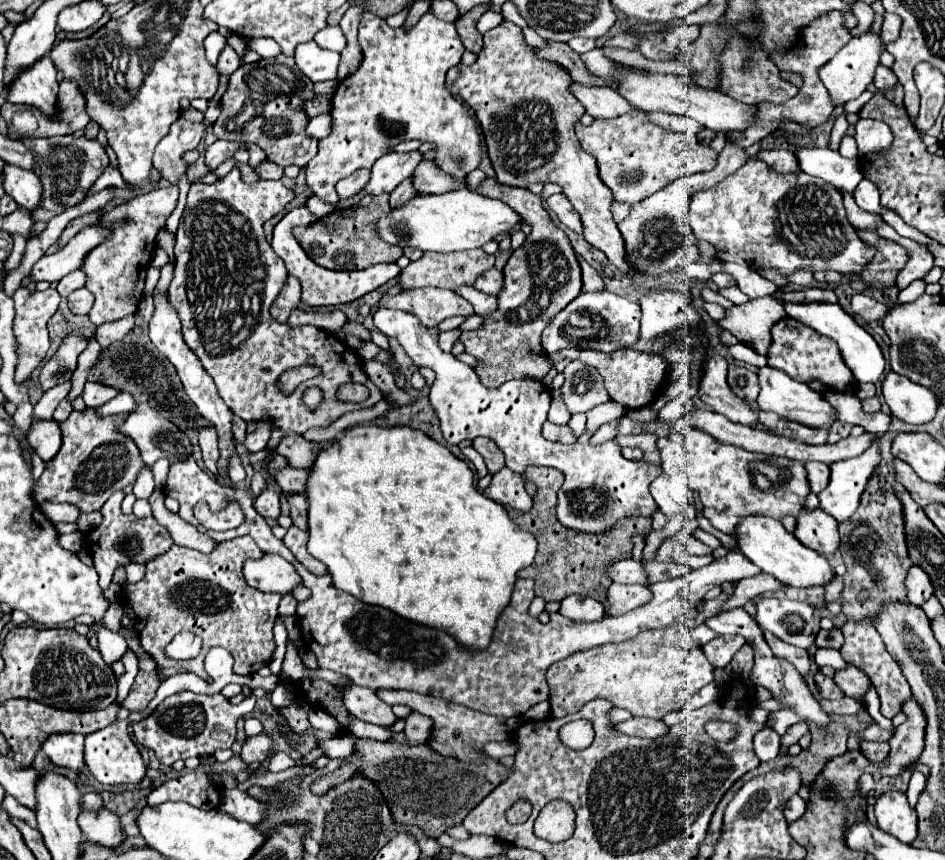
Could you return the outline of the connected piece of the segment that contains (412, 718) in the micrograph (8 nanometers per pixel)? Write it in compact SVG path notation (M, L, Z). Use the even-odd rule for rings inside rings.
M411 713L407 719L407 725L405 725L405 737L409 743L415 743L415 745L421 745L421 743L427 743L427 737L431 737L431 719L429 717L423 717L419 713Z

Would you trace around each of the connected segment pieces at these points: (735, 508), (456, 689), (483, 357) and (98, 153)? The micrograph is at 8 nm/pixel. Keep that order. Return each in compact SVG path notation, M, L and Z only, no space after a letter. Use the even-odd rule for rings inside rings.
M687 427L683 435L685 453L679 467L689 479L691 489L699 493L699 499L703 503L703 517L707 517L715 529L731 535L739 523L739 517L753 513L769 515L775 519L781 515L797 517L799 509L805 503L805 497L809 495L803 463L783 457L767 457L763 453L749 453L741 447L727 447L707 433L691 427Z
M193 457L171 465L165 489L169 497L179 501L179 515L187 523L195 525L201 533L209 535L215 543L239 535L251 535L263 553L277 553L295 565L297 573L303 579L303 585L311 589L311 599L299 603L297 607L297 619L301 623L303 643L317 655L319 667L345 675L353 685L363 685L373 691L409 689L417 693L431 693L435 697L443 697L447 701L495 717L519 717L535 703L549 699L549 685L545 681L545 671L555 661L567 659L577 651L587 651L605 643L621 643L633 639L637 633L645 629L659 629L659 627L673 625L687 611L695 609L711 587L719 587L725 581L737 583L745 577L753 577L759 573L759 569L751 561L747 561L747 557L743 557L739 551L733 551L727 553L727 557L717 559L707 567L691 569L683 577L653 583L649 587L653 591L651 603L633 609L631 613L621 617L605 617L599 623L579 623L559 613L551 613L549 623L541 623L539 619L529 615L529 605L531 599L535 597L533 581L517 579L511 601L497 619L497 627L489 647L471 649L455 641L453 635L443 629L413 623L385 607L367 605L355 599L353 595L337 589L329 573L321 577L309 573L301 563L295 561L295 557L285 547L285 543L273 535L267 521L253 509L251 495L231 485L221 487L215 479L207 477L205 471L197 467ZM197 497L225 497L225 501L239 503L245 513L245 523L241 523L237 529L227 529L227 531L205 529L203 525L199 525L199 521L193 515Z
M485 177L475 191L507 203L533 227L533 231L527 235L525 243L513 251L503 269L505 285L497 297L497 311L485 319L483 329L461 333L461 341L465 351L483 363L483 367L477 367L477 373L485 387L497 389L501 383L512 379L540 381L553 363L550 357L545 357L548 355L541 347L539 335L549 321L581 293L581 269L575 259L575 251L569 245L567 235L551 223L547 211L541 207L539 195L523 187L503 185L491 177Z
M47 137L47 139L21 139L27 149L35 155L35 173L43 181L43 199L37 209L31 211L35 221L49 221L53 215L63 213L65 209L83 201L85 191L97 181L97 177L107 169L109 159L105 149L97 141L85 137Z

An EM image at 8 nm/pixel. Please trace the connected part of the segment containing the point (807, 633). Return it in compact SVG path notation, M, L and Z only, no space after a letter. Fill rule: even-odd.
M761 599L755 615L761 631L771 631L781 641L801 649L813 645L821 621L821 613L813 605L789 599Z

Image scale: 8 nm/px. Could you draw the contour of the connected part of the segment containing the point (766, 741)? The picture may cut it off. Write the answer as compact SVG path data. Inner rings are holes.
M771 727L759 729L759 733L755 733L755 737L753 737L753 749L755 749L757 757L761 761L775 759L779 755L779 747L781 747L779 739L781 737L777 735L775 729L771 729Z

